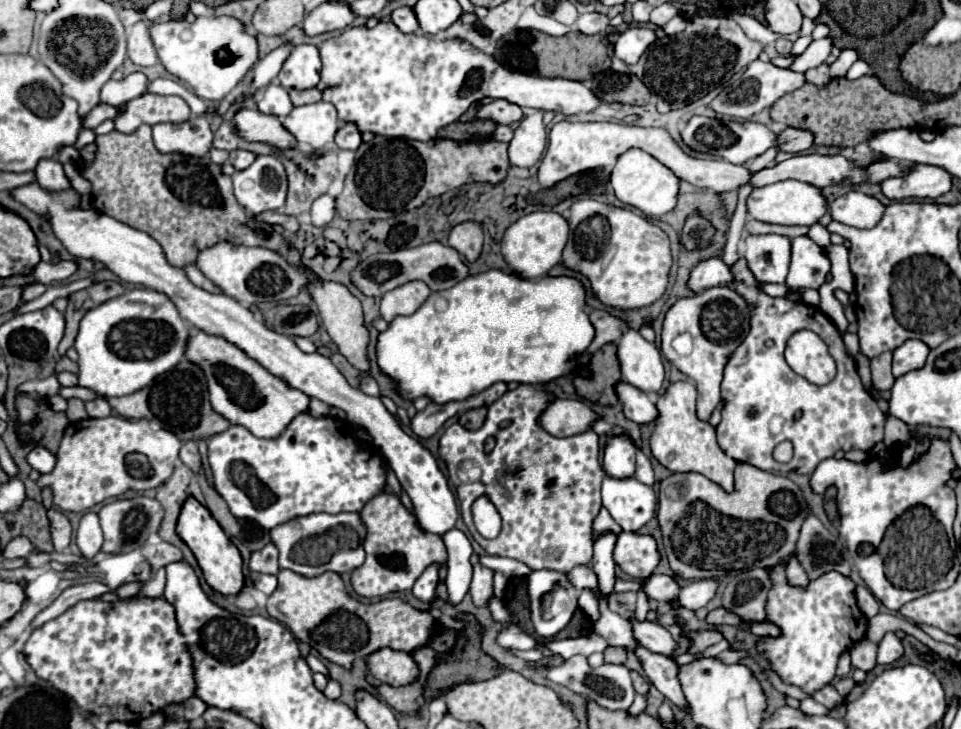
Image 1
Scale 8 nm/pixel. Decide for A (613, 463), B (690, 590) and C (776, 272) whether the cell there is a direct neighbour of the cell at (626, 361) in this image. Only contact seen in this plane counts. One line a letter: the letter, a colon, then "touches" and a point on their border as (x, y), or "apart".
A: apart
B: apart
C: apart

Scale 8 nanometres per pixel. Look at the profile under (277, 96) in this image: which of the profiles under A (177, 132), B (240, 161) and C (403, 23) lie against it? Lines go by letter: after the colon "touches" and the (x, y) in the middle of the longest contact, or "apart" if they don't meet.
A: apart
B: apart
C: apart

